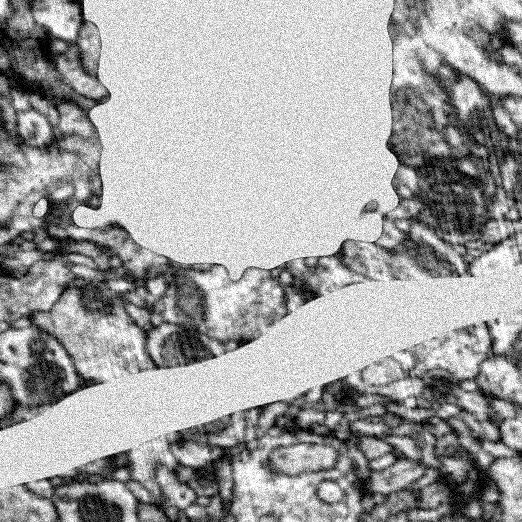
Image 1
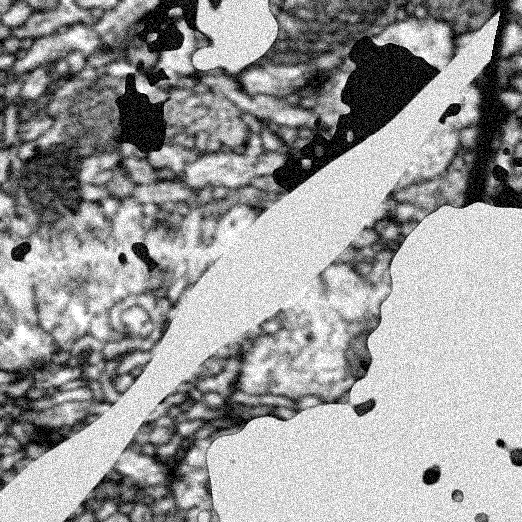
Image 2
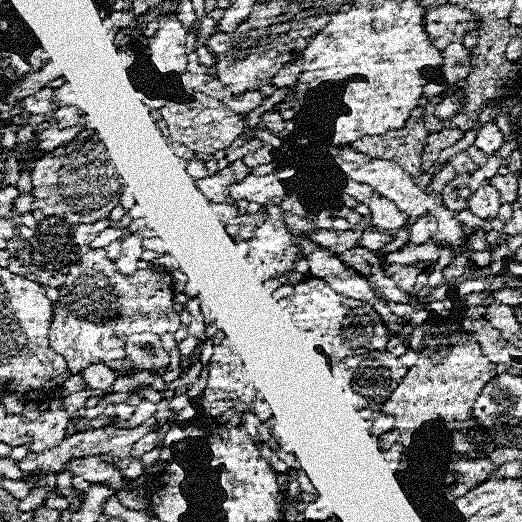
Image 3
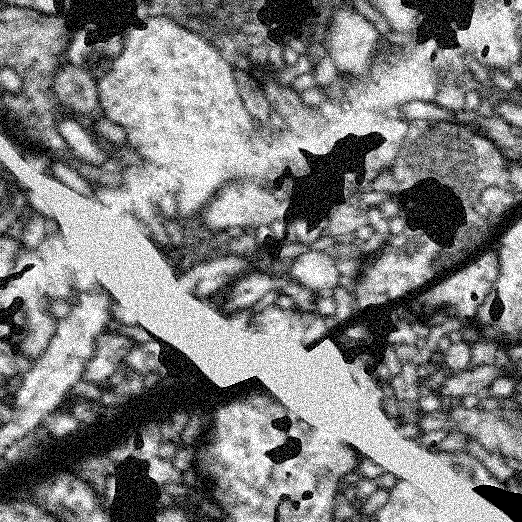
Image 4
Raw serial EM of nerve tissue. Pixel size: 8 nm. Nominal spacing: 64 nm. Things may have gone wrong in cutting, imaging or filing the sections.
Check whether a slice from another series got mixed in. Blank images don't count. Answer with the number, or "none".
none

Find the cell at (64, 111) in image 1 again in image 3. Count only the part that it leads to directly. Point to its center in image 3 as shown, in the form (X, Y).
(436, 141)

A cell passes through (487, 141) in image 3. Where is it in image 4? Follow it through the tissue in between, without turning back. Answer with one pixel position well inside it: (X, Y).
(34, 231)

